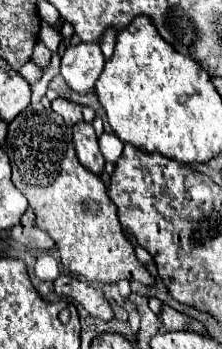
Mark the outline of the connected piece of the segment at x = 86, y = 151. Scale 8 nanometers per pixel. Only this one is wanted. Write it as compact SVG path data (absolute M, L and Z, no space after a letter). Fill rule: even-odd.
M77 122L73 126L73 144L75 144L75 150L77 150L79 162L87 170L91 170L95 174L101 174L105 170L105 158L99 150L95 130L89 122Z

